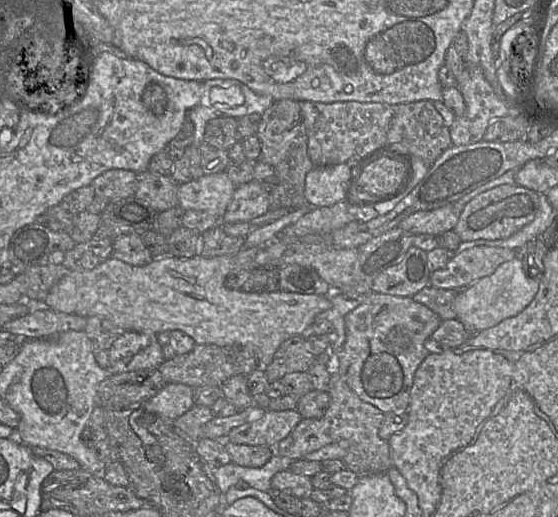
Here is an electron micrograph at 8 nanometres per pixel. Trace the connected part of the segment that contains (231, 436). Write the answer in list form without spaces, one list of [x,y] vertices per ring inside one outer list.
[[[297,409],[260,411],[258,417],[232,429],[226,438],[235,444],[274,448],[301,420]]]

